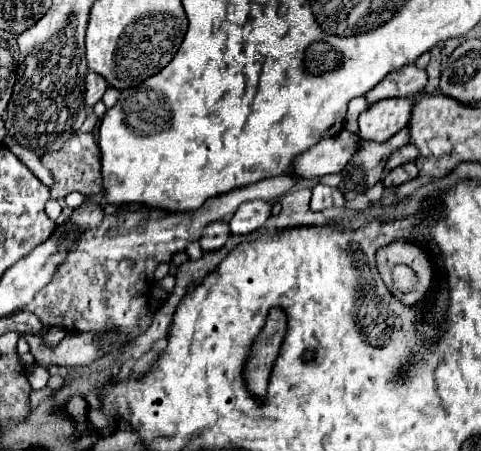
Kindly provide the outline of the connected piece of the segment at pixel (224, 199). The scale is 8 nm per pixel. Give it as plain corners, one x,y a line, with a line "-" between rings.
278,175
274,179
264,179
208,199
198,211
182,215
154,211
150,207
106,215
96,199
86,199
70,217
82,231
80,239
68,253
66,261
58,267
54,279
26,305
26,311
32,311
46,327
60,325
64,329
74,329
80,333
92,331
98,335
118,331
120,343
132,341
152,325
154,315
148,307
150,285
142,283
146,283
146,279
154,279
154,269
160,263
170,263
176,251
184,251
190,241
198,241
208,223
234,215
234,211
246,201
272,201
282,197
294,187
294,183
294,175

